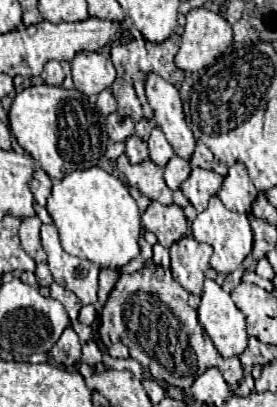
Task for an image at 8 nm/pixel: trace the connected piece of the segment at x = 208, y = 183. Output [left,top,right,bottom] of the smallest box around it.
[181,168,223,212]

